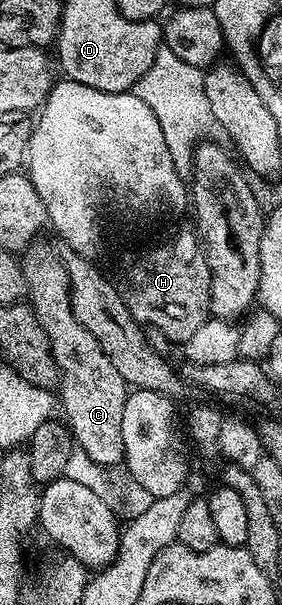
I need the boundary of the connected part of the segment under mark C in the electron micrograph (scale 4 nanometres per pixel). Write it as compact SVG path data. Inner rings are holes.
M37 242L24 253L20 266L25 275L28 303L51 342L51 354L57 363L61 388L59 408L65 411L64 419L73 433L76 447L85 451L87 457L97 464L120 465L125 459L123 406L130 394L123 374L119 374L111 358L103 354L103 346L95 342L91 330L87 330L87 326L75 318L69 297L69 272L65 269L62 257L57 257L47 245Z

